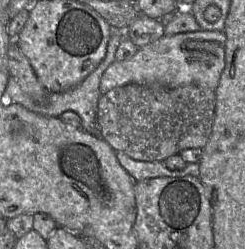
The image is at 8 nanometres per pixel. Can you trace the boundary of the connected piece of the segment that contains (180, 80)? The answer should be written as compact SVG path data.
M201 29L163 35L140 47L129 59L111 63L102 74L100 95L127 84L158 85L166 88L196 84L215 91L225 67L225 42L226 35L219 30Z

